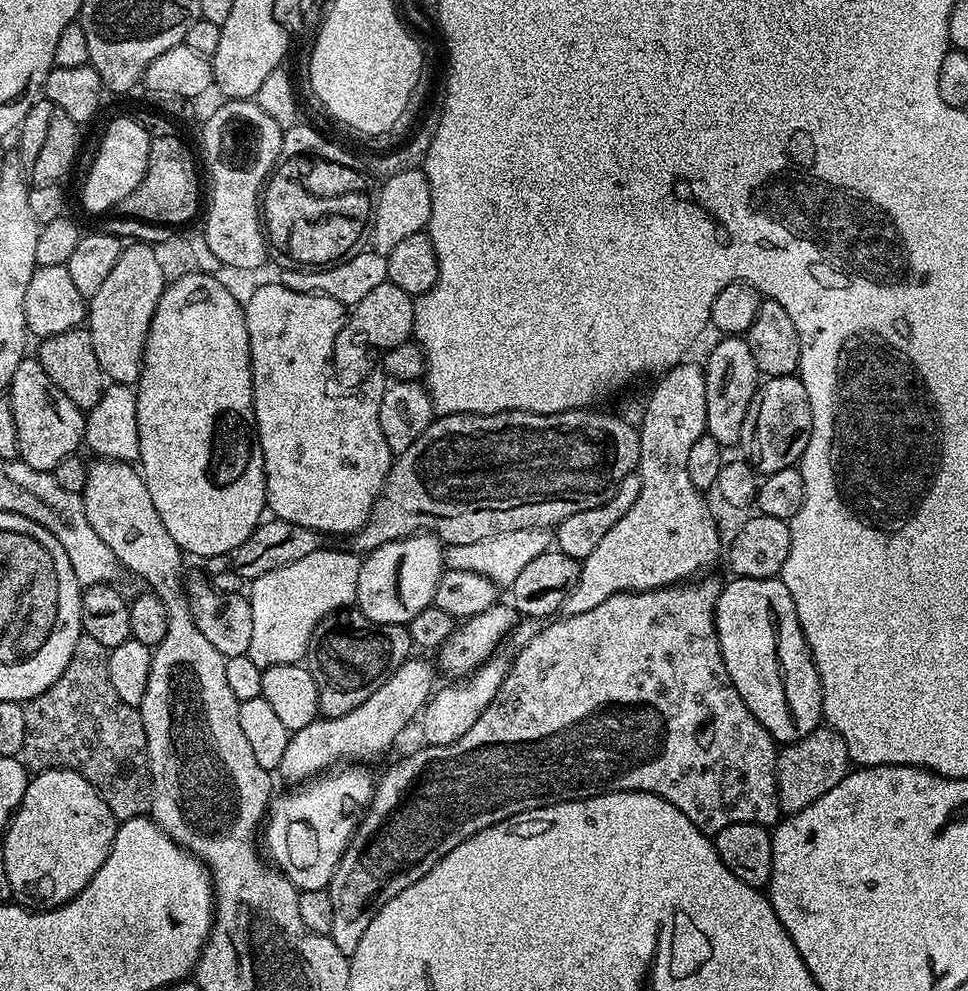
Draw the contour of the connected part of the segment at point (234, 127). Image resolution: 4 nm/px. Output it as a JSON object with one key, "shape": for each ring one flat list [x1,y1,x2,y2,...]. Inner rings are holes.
{"shape":[[225,99,222,104,208,116,208,121,204,124,204,137,201,138,200,144,204,147,204,160,202,156,202,168,206,173,206,212,208,208,208,217,204,220,202,231,206,242,210,242,210,250,214,254,214,258,218,258,218,262,225,268,237,268,240,272,252,272,255,268,260,268,265,263,269,263,268,241,262,231,262,189,269,176,272,175,272,169,276,167,276,160,280,157,282,150,282,142,284,141,285,129,278,126,278,122,274,122,274,118,270,118,270,114,266,114,266,110,262,110,262,106,258,106,255,99,246,100,230,100]]}

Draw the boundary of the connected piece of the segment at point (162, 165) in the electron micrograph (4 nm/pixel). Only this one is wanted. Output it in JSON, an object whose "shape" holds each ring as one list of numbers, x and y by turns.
{"shape":[[152,136,150,158,142,182,122,198,119,211,125,217,142,220,148,224,177,226,192,220,202,208,202,172,198,160,176,136]]}

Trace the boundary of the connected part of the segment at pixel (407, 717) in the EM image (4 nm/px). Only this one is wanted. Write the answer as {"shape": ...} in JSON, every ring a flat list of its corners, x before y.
{"shape":[[405,660,390,678,386,678,386,682,382,682,382,686,378,686,378,690,374,690,374,694,370,694,370,698,366,698,366,702,362,702,362,706,354,706,350,714,318,718,310,722,310,726,302,726,302,730,291,733,286,754,282,754,278,776,291,782,307,782,341,762,372,762,368,760,378,759,399,738,400,731,423,712,437,683,436,676,438,672,433,661,431,664,428,660]]}

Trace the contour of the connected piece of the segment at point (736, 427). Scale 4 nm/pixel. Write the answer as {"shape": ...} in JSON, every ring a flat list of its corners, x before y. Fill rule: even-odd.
{"shape":[[725,335,720,338,713,346,708,361,703,361,702,367,706,382,706,435,714,438,714,442,718,442,721,448,728,450,731,444,736,446,740,443,740,436,750,420,748,407,762,383,762,377,743,335]]}

